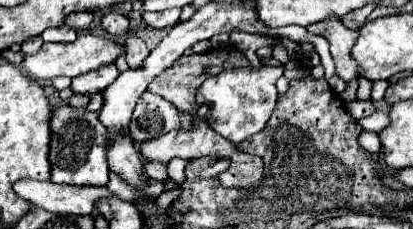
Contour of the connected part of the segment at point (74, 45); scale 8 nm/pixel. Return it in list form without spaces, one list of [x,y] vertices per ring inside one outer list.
[[[80,35],[72,43],[66,43],[66,41],[62,41],[62,43],[44,43],[36,55],[26,55],[26,59],[22,63],[22,69],[34,79],[54,79],[58,75],[78,77],[78,75],[94,71],[102,65],[114,63],[124,53],[126,53],[126,43],[106,39],[106,37],[96,37],[96,35]]]

